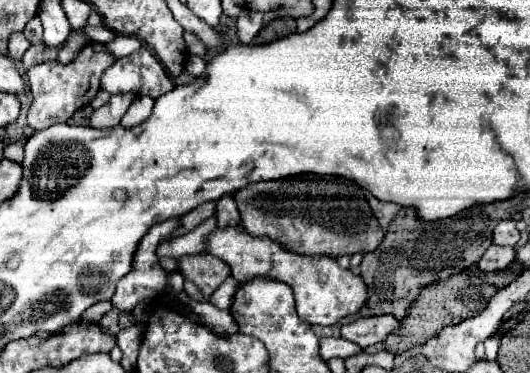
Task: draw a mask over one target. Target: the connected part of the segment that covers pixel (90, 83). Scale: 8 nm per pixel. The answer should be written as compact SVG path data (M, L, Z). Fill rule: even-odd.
M87 42L87 46L77 54L77 58L67 66L57 64L57 60L31 66L27 70L29 86L33 92L33 104L31 104L29 116L27 116L29 126L33 130L45 130L53 124L67 122L75 110L89 104L91 98L99 92L101 76L115 60L117 58L105 50L103 42Z

